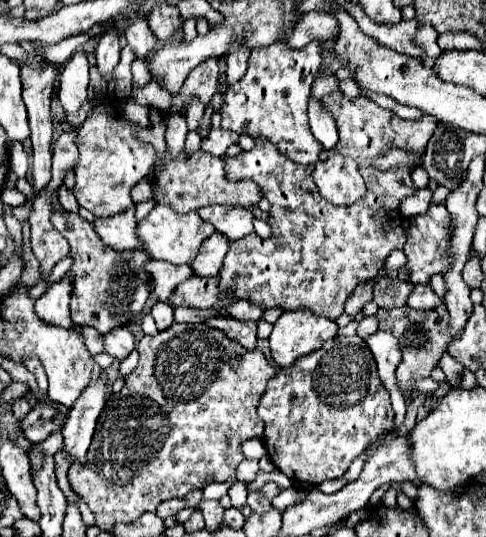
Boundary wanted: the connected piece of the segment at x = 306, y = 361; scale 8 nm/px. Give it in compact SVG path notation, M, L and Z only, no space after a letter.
M337 335L317 353L301 357L293 367L279 369L279 373L267 383L267 391L259 401L257 413L265 423L265 449L273 465L289 479L305 483L321 483L325 479L341 477L363 449L367 449L381 433L393 427L389 391L377 377L377 365L367 343L357 335Z

